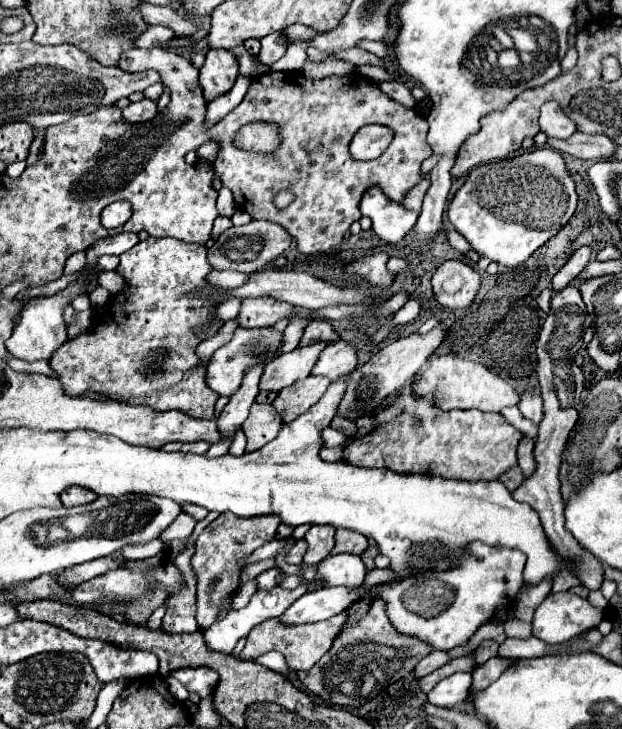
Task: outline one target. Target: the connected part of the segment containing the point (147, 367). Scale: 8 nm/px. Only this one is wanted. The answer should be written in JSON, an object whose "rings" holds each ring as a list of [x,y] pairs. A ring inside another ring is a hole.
{"rings":[[[148,238],[120,254],[116,272],[124,278],[124,290],[112,294],[110,300],[94,312],[96,322],[92,328],[82,332],[82,336],[68,340],[68,344],[64,344],[50,360],[50,366],[58,372],[64,392],[70,392],[70,396],[98,396],[98,400],[110,398],[128,404],[144,402],[156,410],[178,408],[194,418],[212,418],[218,396],[208,388],[206,362],[200,362],[196,354],[196,348],[202,342],[196,328],[210,324],[214,310],[222,302],[210,294],[220,294],[224,288],[208,282],[212,266],[208,264],[206,252],[206,246],[200,244],[186,244],[174,238]]]}

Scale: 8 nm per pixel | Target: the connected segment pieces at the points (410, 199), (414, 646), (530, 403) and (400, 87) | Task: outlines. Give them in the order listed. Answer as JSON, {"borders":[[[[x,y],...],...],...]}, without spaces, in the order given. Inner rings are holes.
{"borders":[[[[422,180],[420,184],[416,184],[408,194],[406,194],[406,200],[402,202],[408,210],[414,210],[414,212],[420,212],[422,208],[422,200],[424,200],[424,194],[426,190],[430,188],[430,182],[428,180]]],[[[376,598],[372,600],[366,618],[358,620],[354,628],[344,628],[334,638],[330,650],[322,656],[322,660],[306,672],[296,672],[296,676],[306,692],[322,698],[324,704],[354,710],[380,694],[388,684],[412,672],[416,664],[432,650],[434,648],[418,638],[402,636],[386,616],[386,602],[382,598]]],[[[528,388],[522,392],[518,408],[520,408],[524,418],[532,420],[534,424],[540,424],[540,420],[542,420],[542,396],[536,388]]],[[[378,82],[382,86],[382,92],[386,92],[390,98],[394,98],[396,102],[402,102],[406,108],[414,108],[416,100],[410,94],[410,88],[402,82]]]]}

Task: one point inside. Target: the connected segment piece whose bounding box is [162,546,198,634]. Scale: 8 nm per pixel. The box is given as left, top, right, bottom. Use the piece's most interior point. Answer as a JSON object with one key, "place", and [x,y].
{"place":[179,617]}

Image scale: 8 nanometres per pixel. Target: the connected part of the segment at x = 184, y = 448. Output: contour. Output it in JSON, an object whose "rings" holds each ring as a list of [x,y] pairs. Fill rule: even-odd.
{"rings":[[[166,444],[162,450],[174,450],[174,452],[192,452],[192,454],[204,454],[210,446],[208,444]]]}

